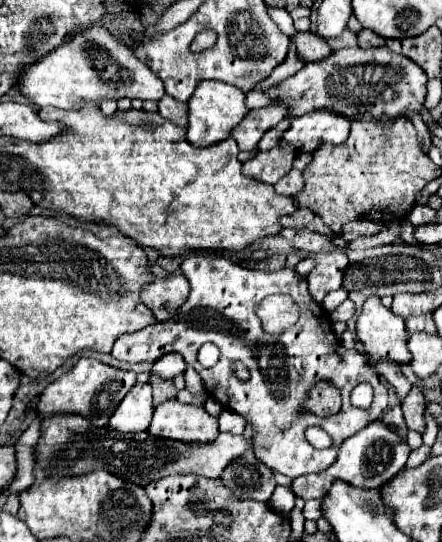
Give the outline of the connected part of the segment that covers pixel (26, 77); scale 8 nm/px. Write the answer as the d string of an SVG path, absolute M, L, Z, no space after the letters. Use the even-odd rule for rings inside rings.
M99 25L69 37L39 63L27 67L21 73L19 91L39 107L51 105L57 109L81 109L85 103L101 105L107 99L119 101L123 97L159 101L165 95L163 81L145 63L137 61L127 45Z

